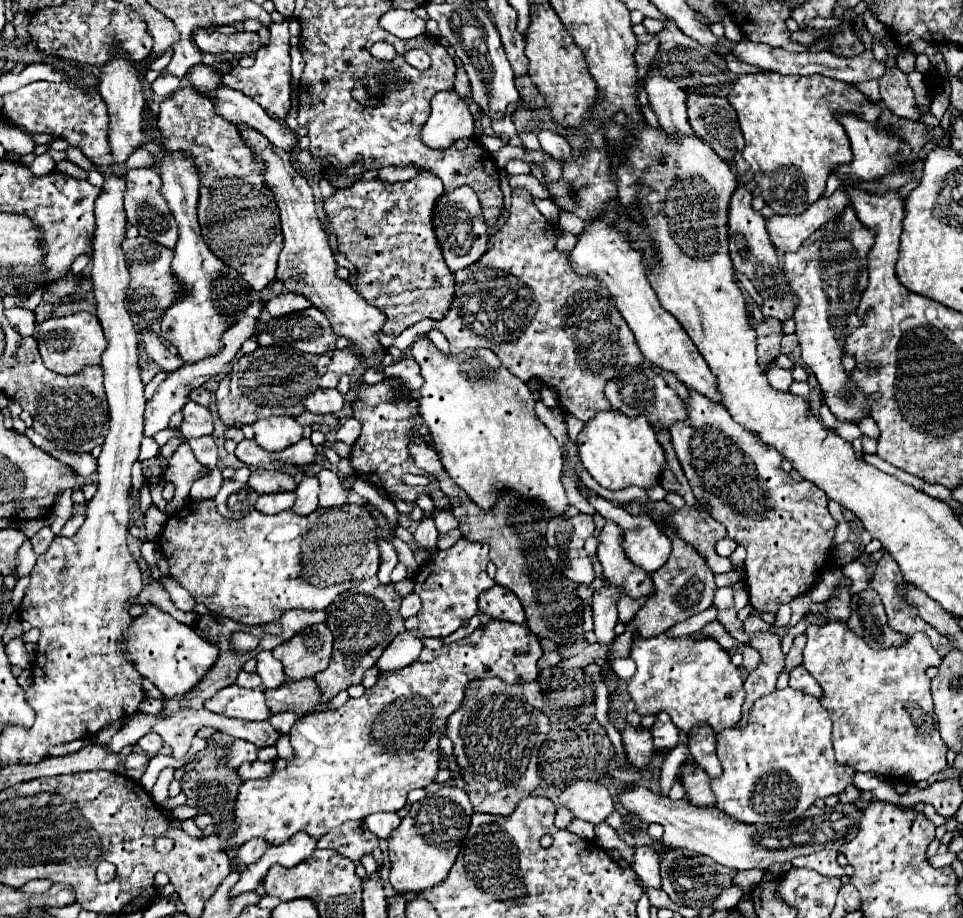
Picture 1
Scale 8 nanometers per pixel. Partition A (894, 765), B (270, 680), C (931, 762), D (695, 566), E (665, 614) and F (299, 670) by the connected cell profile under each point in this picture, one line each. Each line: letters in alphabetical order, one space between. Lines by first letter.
A C
B
D E
F

